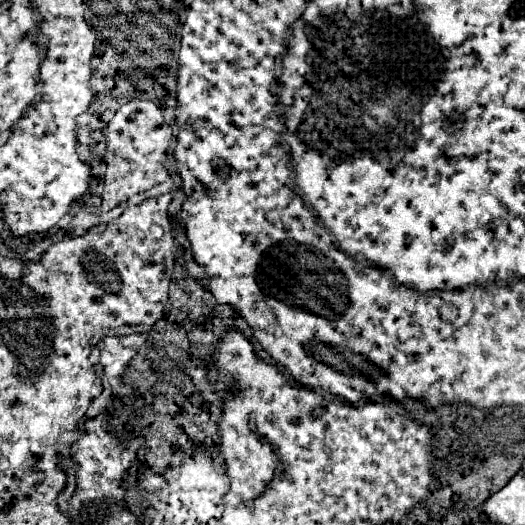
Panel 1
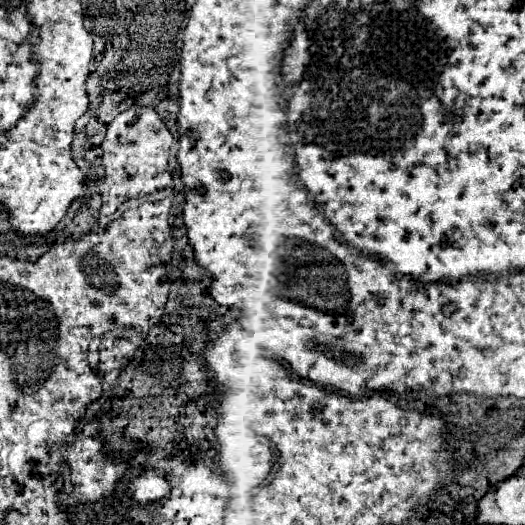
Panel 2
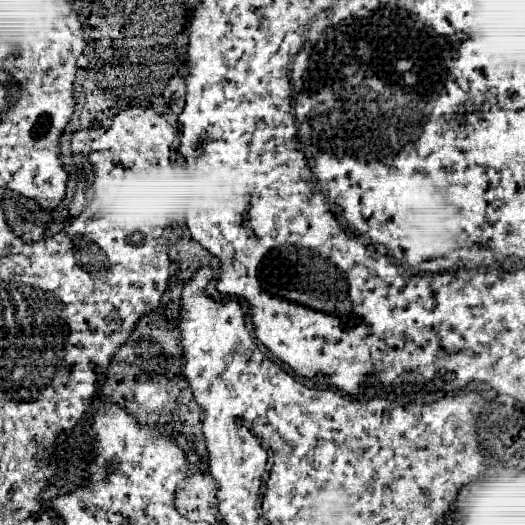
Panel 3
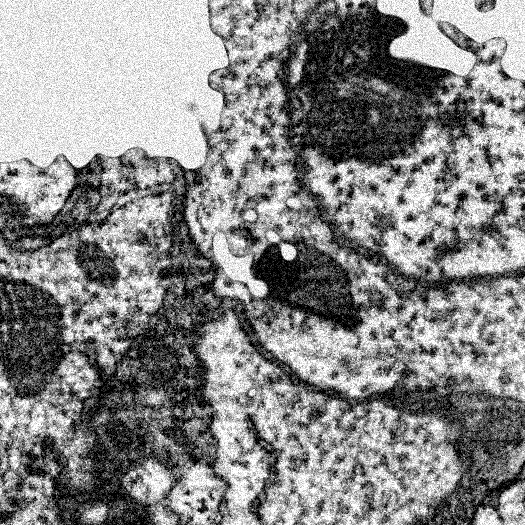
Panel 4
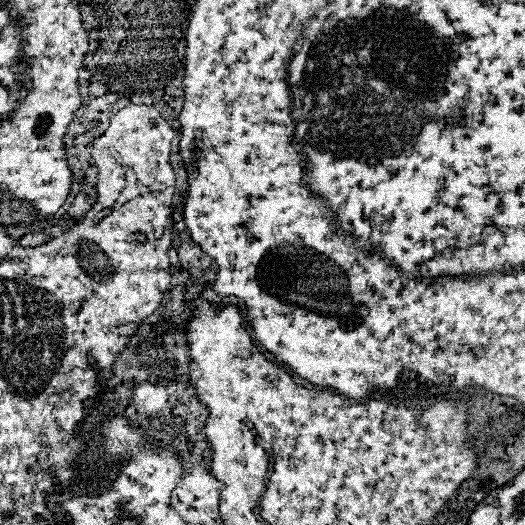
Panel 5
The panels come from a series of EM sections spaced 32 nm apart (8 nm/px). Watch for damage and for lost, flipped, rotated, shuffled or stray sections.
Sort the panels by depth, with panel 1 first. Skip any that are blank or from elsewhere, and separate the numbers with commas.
1, 2, 4, 5, 3

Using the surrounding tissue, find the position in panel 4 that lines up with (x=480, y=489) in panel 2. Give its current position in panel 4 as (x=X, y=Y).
(x=480, y=494)

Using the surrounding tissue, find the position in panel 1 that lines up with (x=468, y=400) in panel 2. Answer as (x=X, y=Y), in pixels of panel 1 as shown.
(x=468, y=405)

